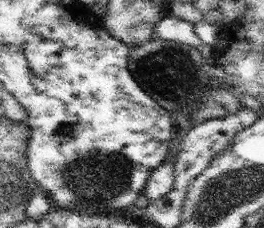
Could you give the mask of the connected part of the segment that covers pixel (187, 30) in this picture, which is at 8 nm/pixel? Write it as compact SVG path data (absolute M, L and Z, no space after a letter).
M164 17L153 29L155 38L170 40L185 45L192 45L198 49L198 52L207 59L210 55L215 55L215 49L212 45L203 43L195 35L194 23L185 21L180 17Z

